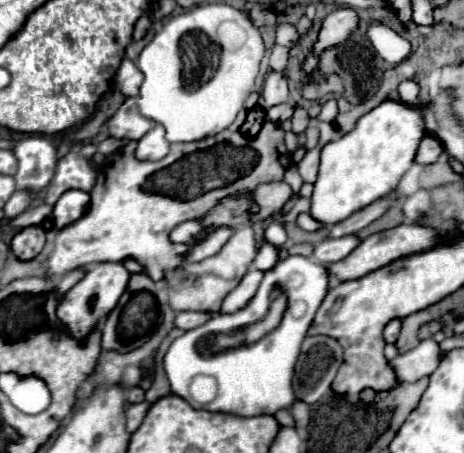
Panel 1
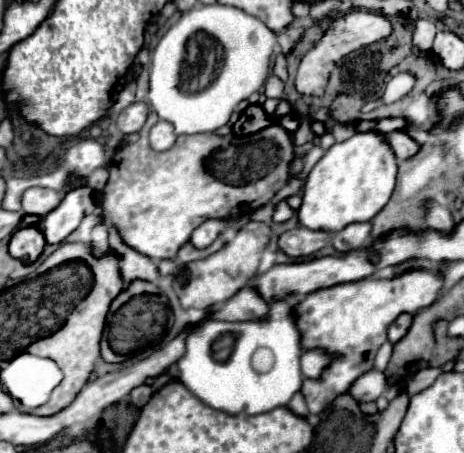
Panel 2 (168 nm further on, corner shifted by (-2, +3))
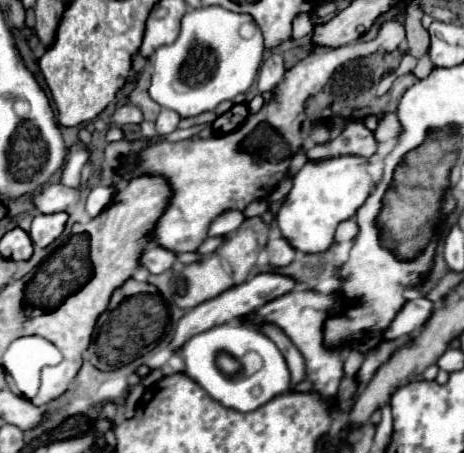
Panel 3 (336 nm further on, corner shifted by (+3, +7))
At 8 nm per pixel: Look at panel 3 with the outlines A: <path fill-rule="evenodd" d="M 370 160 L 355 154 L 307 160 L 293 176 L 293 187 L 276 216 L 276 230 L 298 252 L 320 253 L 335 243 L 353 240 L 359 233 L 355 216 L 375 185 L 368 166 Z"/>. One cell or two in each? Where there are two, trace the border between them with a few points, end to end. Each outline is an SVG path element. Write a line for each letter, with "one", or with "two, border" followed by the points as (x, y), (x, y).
A: two, border (354, 219), (352, 217), (344, 219), (336, 226), (333, 234), (334, 241)

